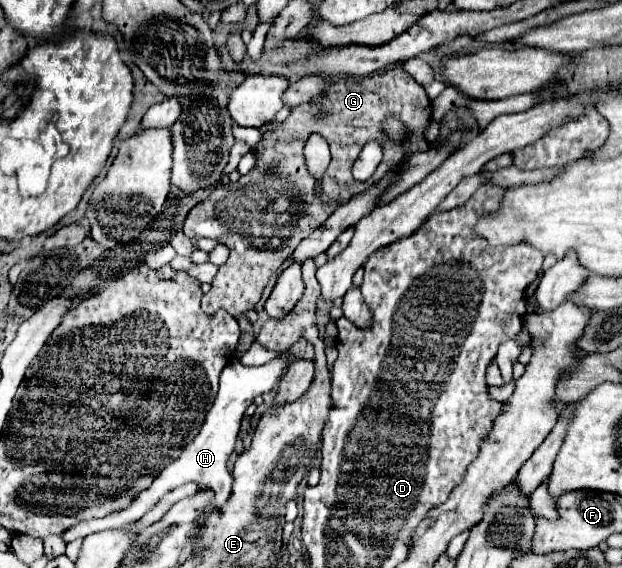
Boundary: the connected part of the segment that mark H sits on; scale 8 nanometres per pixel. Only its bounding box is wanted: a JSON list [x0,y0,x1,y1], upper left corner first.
[63,353,295,543]

